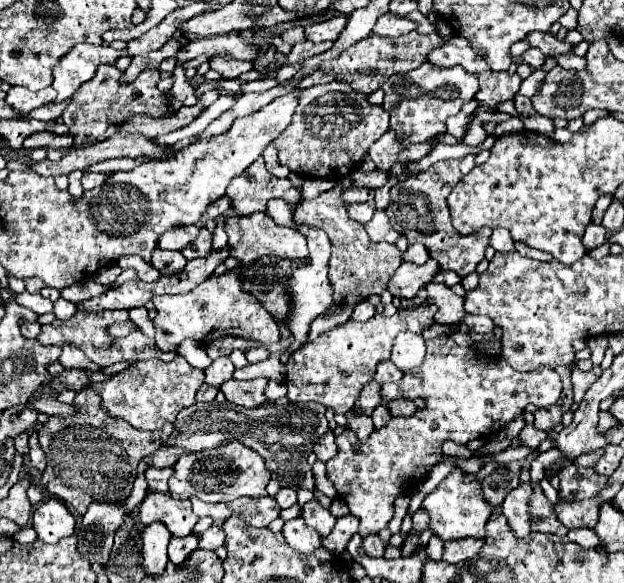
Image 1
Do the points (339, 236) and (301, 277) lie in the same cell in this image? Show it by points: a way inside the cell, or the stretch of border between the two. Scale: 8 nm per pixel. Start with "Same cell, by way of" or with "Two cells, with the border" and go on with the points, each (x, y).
Two cells, with the border (299, 226), (304, 223), (307, 226), (311, 226), (311, 228), (319, 228), (326, 232), (330, 239), (329, 277), (331, 287), (333, 288), (334, 301)

